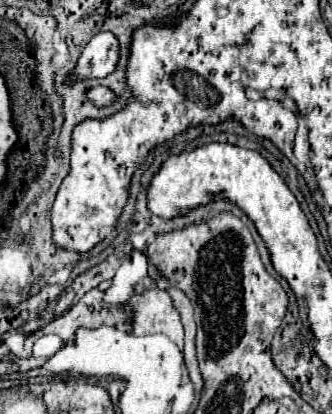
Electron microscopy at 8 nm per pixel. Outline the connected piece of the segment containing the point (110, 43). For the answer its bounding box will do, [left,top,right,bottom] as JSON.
[71,32,119,80]

